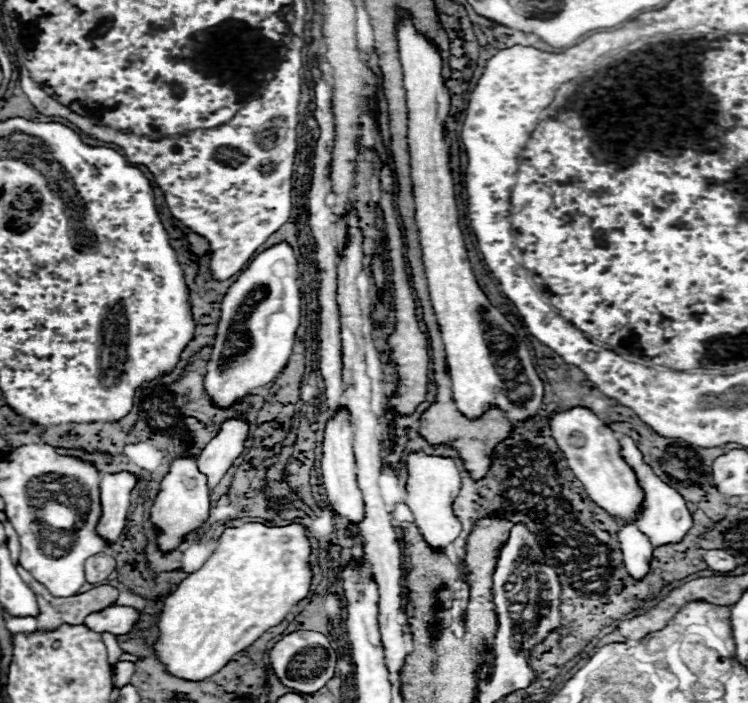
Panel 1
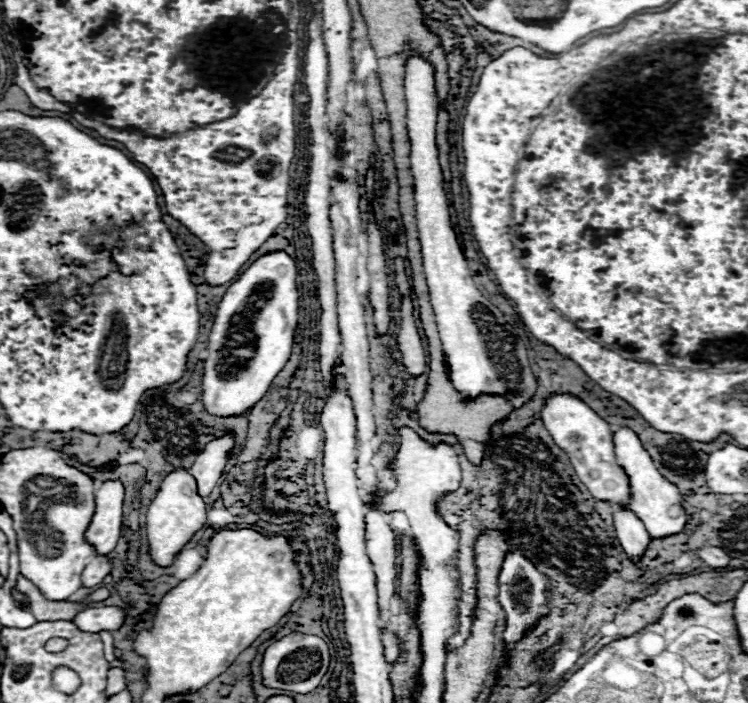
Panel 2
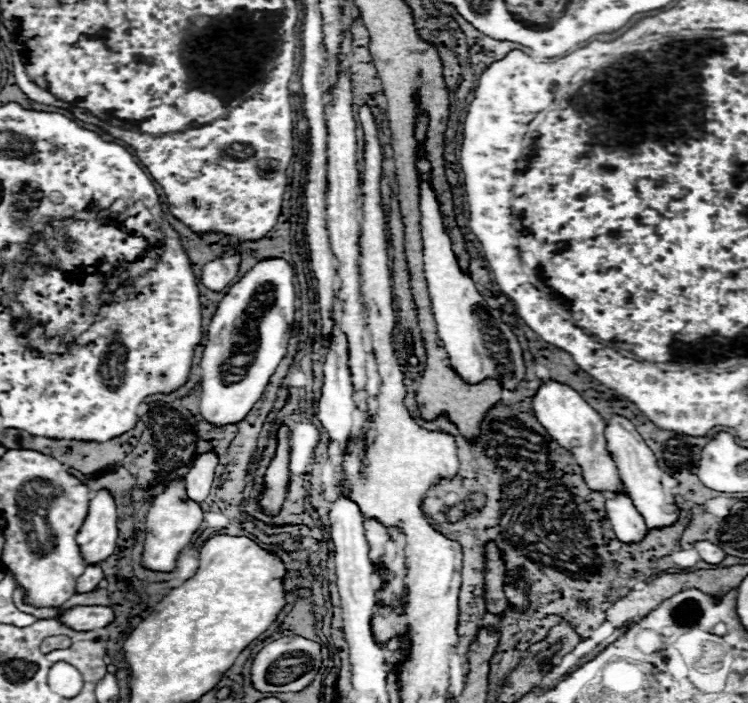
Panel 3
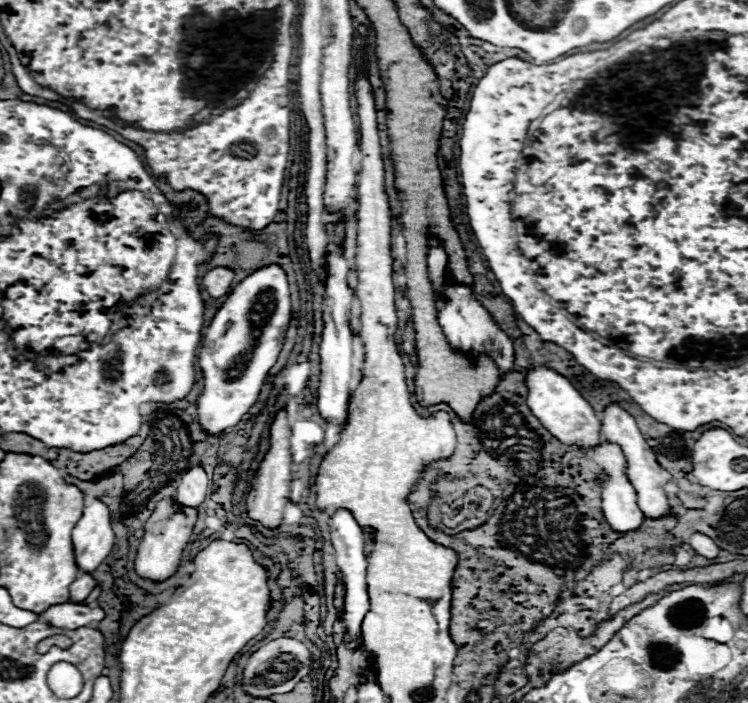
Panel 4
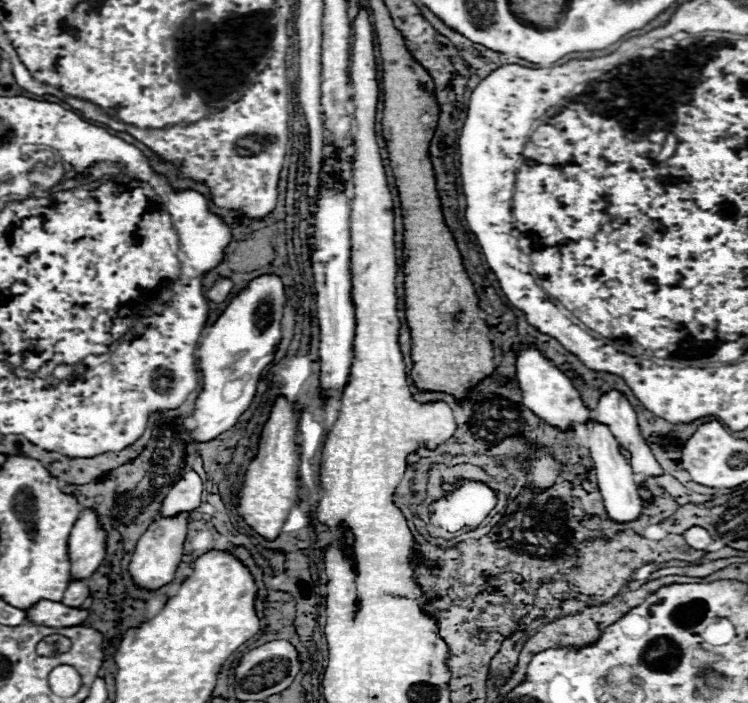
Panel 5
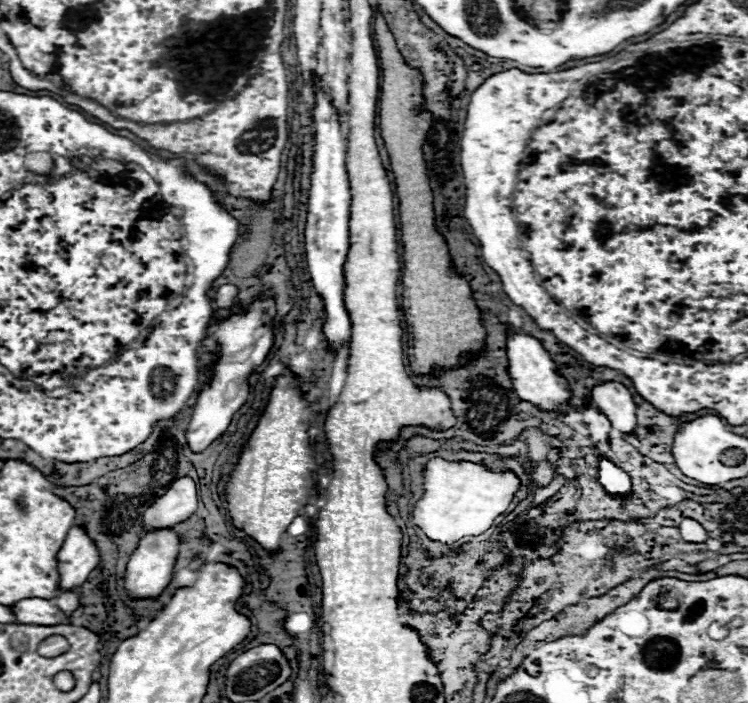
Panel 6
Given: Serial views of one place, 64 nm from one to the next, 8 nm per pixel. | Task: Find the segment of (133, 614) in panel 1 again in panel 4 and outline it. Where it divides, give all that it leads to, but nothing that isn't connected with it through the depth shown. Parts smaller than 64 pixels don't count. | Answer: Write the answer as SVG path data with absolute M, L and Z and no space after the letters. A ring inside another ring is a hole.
M52 604L48 610L38 614L40 620L46 624L58 624L58 628L82 628L90 626L92 622L100 622L104 618L102 608L90 608L82 604Z

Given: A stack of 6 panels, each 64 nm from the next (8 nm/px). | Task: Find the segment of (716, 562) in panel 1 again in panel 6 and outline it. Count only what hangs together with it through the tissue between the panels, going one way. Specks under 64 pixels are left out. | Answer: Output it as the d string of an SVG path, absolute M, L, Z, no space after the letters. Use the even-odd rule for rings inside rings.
M684 518L684 520L680 522L678 530L680 530L680 536L682 536L686 542L704 542L704 540L708 540L706 530L702 528L702 524L698 524L698 522L692 520L692 518Z

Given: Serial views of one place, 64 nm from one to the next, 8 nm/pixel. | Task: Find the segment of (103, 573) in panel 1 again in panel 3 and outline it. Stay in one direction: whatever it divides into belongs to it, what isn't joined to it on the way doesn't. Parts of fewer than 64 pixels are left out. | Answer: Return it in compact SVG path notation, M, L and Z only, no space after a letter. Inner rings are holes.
M96 564L96 566L88 566L84 570L84 574L78 578L78 584L76 584L76 594L82 594L82 592L90 592L98 586L98 582L102 580L102 568Z

